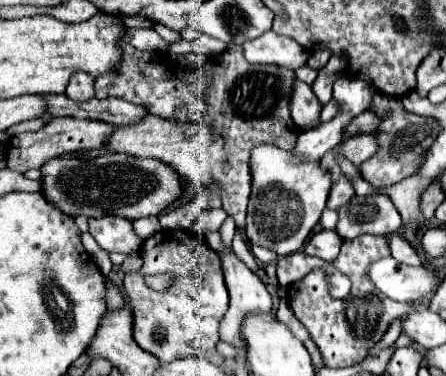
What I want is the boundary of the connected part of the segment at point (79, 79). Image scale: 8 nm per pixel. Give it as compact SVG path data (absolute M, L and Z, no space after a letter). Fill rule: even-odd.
M86 71L72 73L66 87L66 95L74 101L88 101L90 97L94 97L94 77Z

